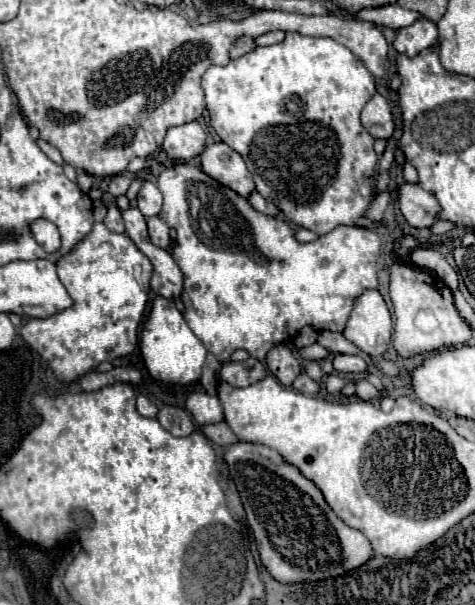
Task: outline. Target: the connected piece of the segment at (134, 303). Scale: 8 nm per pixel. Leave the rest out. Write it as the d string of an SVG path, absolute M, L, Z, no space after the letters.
M96 222L90 236L84 238L72 252L60 258L58 274L68 294L74 298L74 306L50 318L28 320L22 328L24 340L48 362L48 366L56 372L58 380L64 380L64 382L72 382L84 376L104 360L110 362L112 352L118 358L130 354L138 344L138 328L144 318L152 272L154 268L146 258L146 254L138 250L138 246L126 234L114 234L102 222Z

